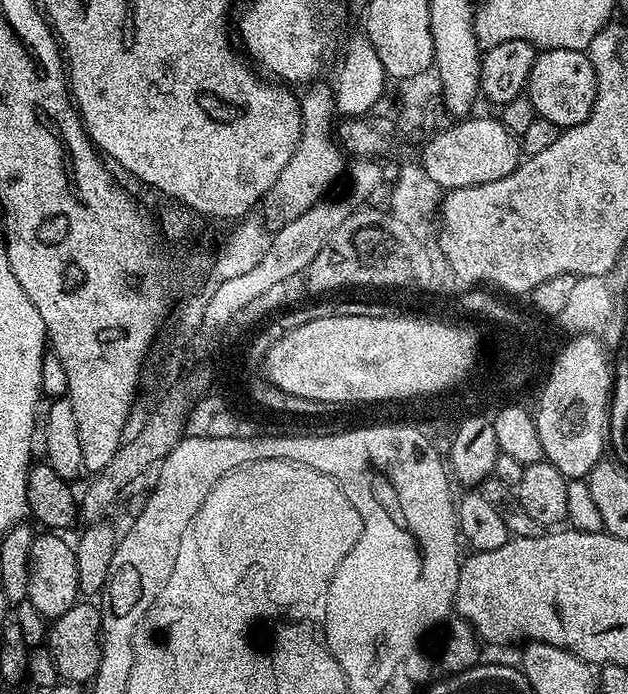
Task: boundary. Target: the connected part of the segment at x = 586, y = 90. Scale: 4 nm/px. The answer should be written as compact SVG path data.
M550 48L541 51L530 70L526 94L537 116L554 122L561 130L578 126L588 117L596 101L598 77L592 61L578 50Z

